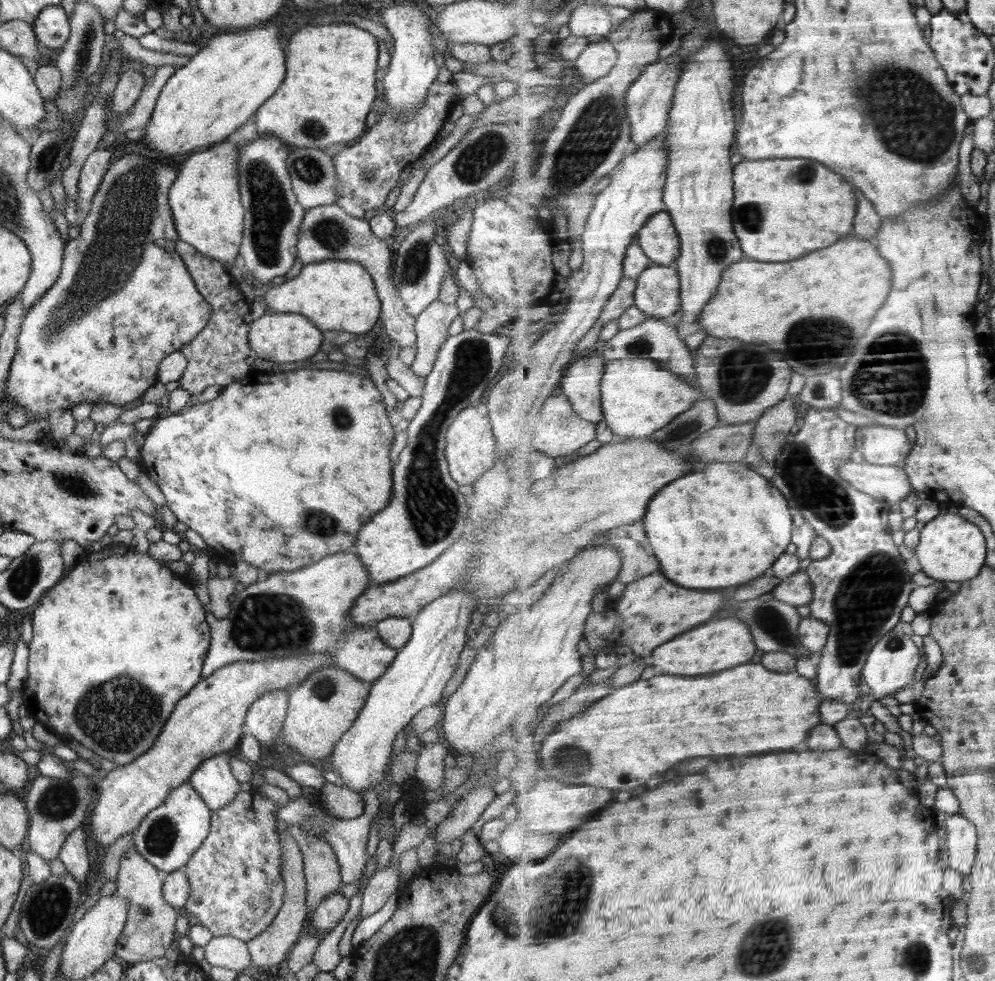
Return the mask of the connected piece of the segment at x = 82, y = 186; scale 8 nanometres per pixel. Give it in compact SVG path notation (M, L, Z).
M112 150L95 151L85 160L78 181L79 197L93 200L104 173L109 169Z

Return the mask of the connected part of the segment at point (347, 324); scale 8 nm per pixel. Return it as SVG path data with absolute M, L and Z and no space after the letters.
M328 259L304 265L296 277L268 290L262 301L271 312L304 315L320 330L362 334L377 325L381 313L378 289L372 280L361 264Z

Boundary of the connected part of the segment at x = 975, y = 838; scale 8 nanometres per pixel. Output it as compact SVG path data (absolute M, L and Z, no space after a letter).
M961 812L946 816L946 828L949 832L946 849L949 850L950 866L970 876L979 855L979 829Z

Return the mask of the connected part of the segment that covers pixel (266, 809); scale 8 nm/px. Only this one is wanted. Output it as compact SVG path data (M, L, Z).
M256 788L240 791L228 806L211 811L208 837L190 860L179 868L187 876L190 887L185 910L198 925L208 928L213 936L234 936L246 943L272 922L283 905L285 886L281 875L282 847L280 833L276 828L278 818L275 816L278 809L272 800Z

